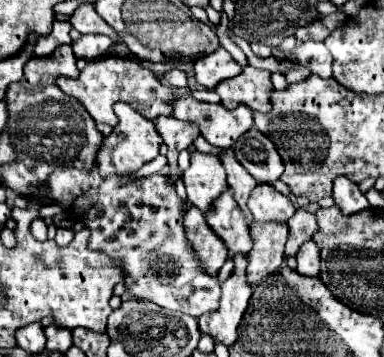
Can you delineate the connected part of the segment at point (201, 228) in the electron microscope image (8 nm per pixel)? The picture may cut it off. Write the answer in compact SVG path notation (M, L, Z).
M189 208L185 214L185 228L189 232L189 240L193 242L193 248L197 248L197 254L201 256L203 268L207 272L217 274L219 268L227 260L227 246L225 242L211 230L211 226L205 220L205 214L199 208Z

